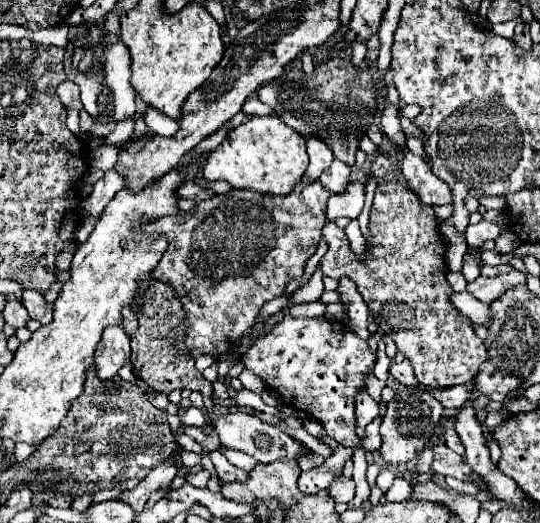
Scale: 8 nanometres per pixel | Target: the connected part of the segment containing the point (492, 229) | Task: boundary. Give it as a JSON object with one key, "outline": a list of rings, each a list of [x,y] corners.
{"outline":[[[482,219],[480,223],[476,225],[468,225],[466,231],[464,231],[464,239],[470,247],[482,247],[486,241],[490,239],[496,239],[500,235],[500,227],[496,223],[490,223],[486,219]]]}

